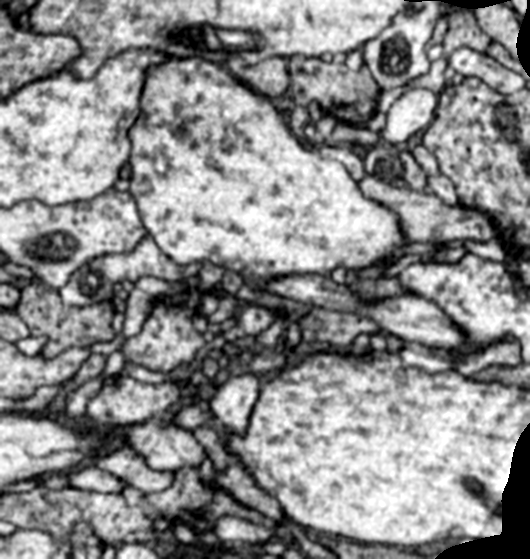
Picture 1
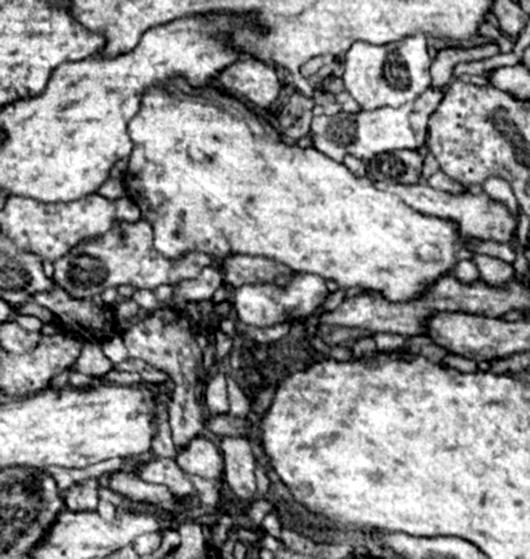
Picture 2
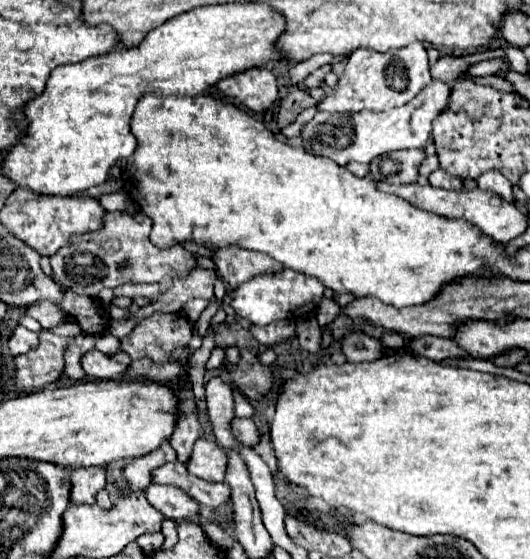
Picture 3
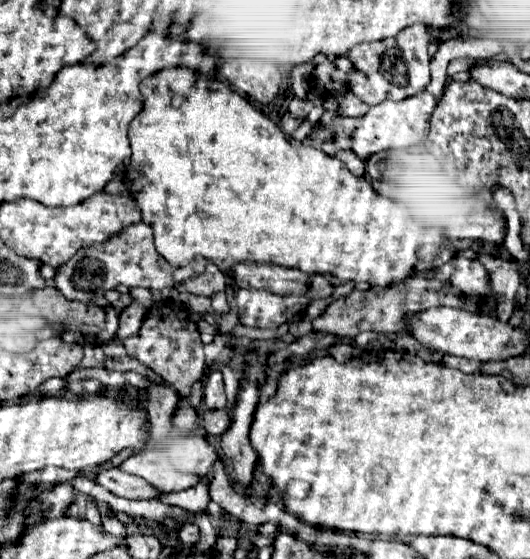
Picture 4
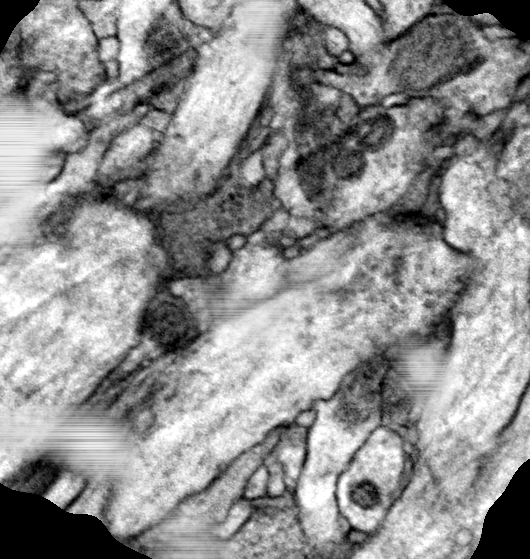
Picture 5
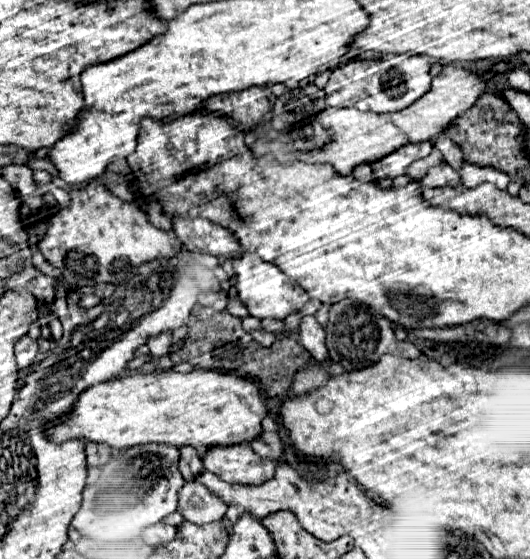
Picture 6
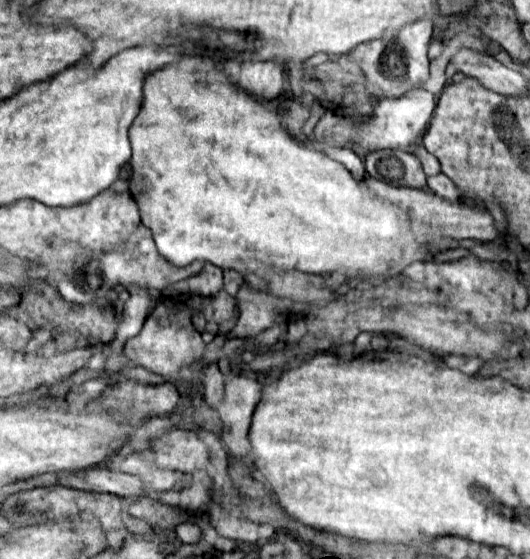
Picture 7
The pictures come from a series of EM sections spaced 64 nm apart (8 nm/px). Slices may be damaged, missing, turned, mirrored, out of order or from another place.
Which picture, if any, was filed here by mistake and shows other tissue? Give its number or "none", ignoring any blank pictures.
none

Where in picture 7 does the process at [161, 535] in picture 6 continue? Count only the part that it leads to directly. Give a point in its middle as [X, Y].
[136, 551]

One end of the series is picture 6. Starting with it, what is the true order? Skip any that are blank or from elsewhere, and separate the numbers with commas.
6, 5, 3, 2, 4, 7, 1

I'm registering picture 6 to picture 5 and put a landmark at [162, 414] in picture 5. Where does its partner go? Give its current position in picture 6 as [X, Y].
[434, 295]

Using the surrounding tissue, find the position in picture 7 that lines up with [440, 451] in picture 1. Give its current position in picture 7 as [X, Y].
[440, 451]

